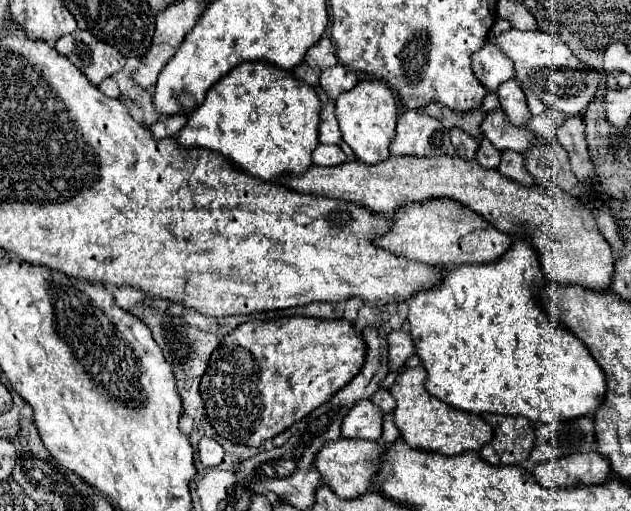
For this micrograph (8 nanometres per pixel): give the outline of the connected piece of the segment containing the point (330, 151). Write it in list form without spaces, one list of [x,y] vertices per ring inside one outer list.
[[[318,144],[312,154],[312,162],[320,166],[336,166],[336,164],[342,164],[344,160],[346,160],[346,154],[342,152],[340,146],[334,146],[334,144]]]

